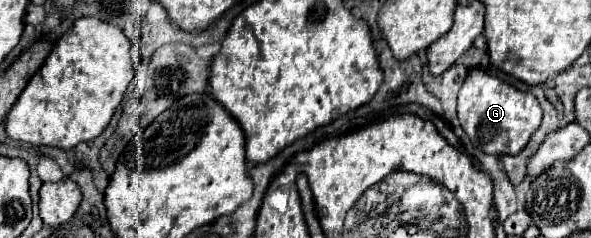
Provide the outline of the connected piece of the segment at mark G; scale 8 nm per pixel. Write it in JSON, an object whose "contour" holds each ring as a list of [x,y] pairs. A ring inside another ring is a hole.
{"contour":[[[475,68],[467,74],[467,82],[463,82],[459,90],[457,114],[463,130],[471,138],[471,142],[483,150],[485,154],[519,154],[529,142],[531,134],[541,124],[541,106],[537,98],[529,92],[519,92],[511,84],[505,84],[497,76]]]}

